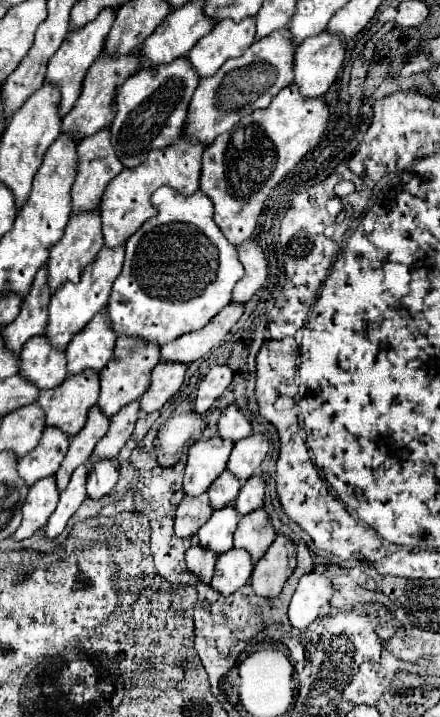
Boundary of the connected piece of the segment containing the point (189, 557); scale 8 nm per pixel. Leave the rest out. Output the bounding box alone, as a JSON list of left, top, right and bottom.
[186,542,216,584]

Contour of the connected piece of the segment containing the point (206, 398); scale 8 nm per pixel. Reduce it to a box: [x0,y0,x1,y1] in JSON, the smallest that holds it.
[196,366,234,414]

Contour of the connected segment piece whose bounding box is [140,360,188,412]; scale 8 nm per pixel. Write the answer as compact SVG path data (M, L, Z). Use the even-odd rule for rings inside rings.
M170 360L160 362L152 372L150 388L140 398L140 408L144 412L160 410L180 390L186 368L188 368L186 364L178 364L178 362L170 362Z

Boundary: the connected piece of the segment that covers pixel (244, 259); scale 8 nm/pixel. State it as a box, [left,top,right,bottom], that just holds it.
[232,240,268,302]

